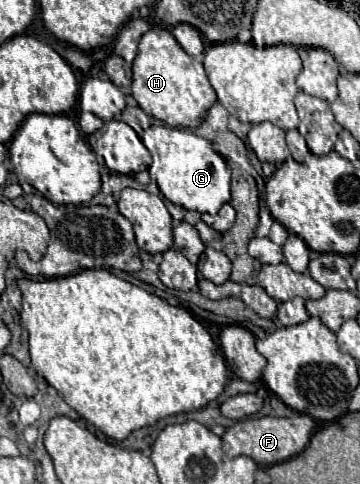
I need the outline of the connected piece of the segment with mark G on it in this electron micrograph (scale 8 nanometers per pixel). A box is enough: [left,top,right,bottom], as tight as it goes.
[141,125,231,215]

